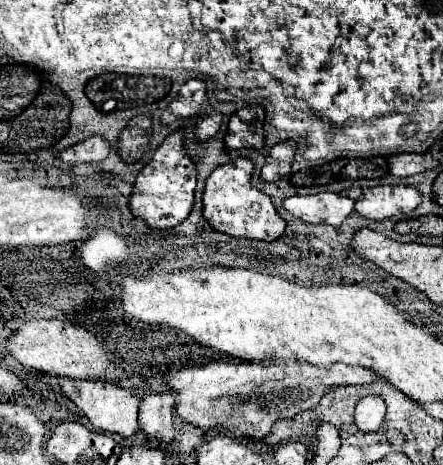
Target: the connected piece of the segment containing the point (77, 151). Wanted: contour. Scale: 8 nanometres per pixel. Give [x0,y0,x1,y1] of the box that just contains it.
[60,135,110,163]

